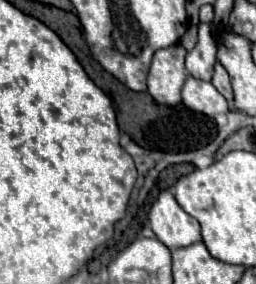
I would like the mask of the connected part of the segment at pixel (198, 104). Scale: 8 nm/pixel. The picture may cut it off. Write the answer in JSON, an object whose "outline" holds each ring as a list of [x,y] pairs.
{"outline":[[[188,76],[182,88],[182,100],[190,110],[202,112],[206,116],[226,114],[230,110],[226,98],[212,86],[212,82],[204,82],[192,76]]]}

